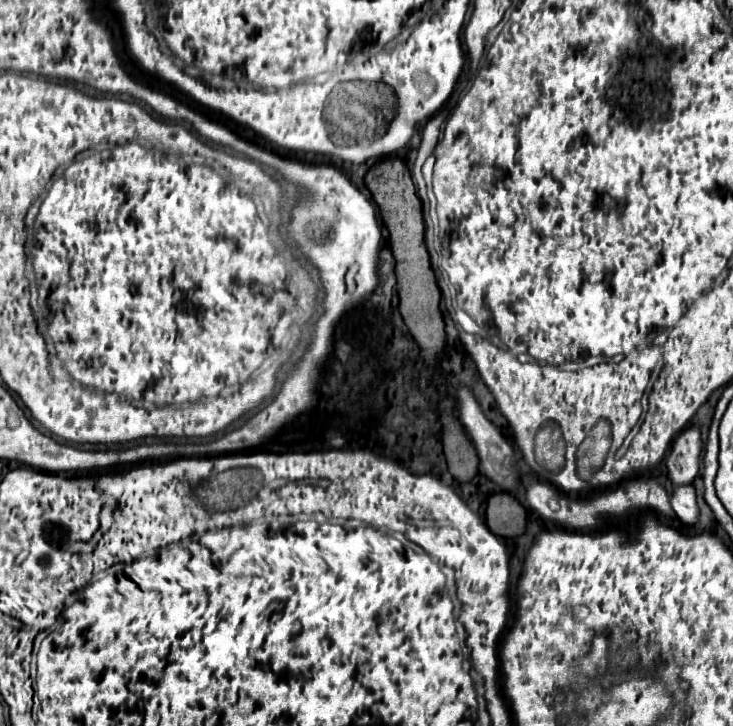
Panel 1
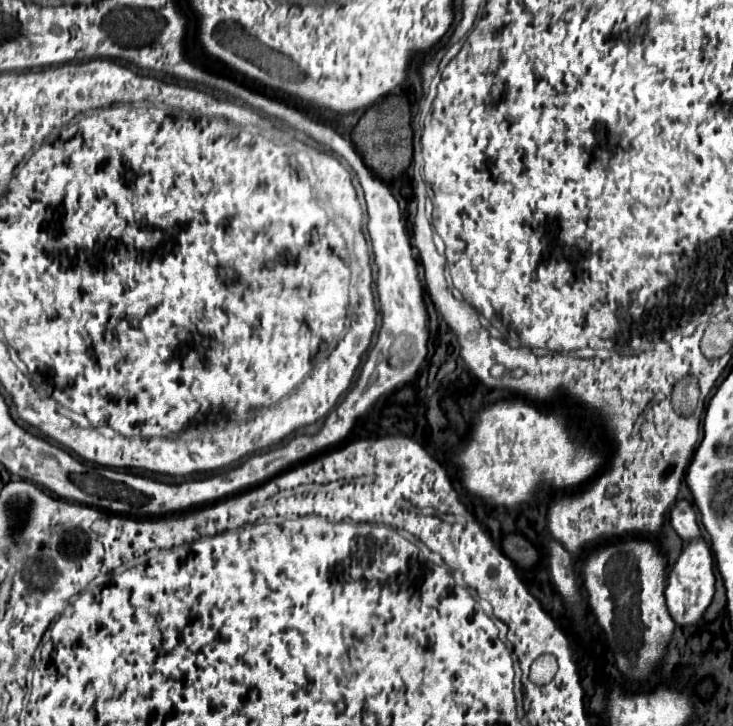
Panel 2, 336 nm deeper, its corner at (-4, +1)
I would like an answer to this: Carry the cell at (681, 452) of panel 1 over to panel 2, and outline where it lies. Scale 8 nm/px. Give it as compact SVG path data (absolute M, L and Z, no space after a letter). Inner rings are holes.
M687 499L677 501L677 505L671 509L671 525L685 543L689 543L691 539L695 539L699 535L697 513Z

